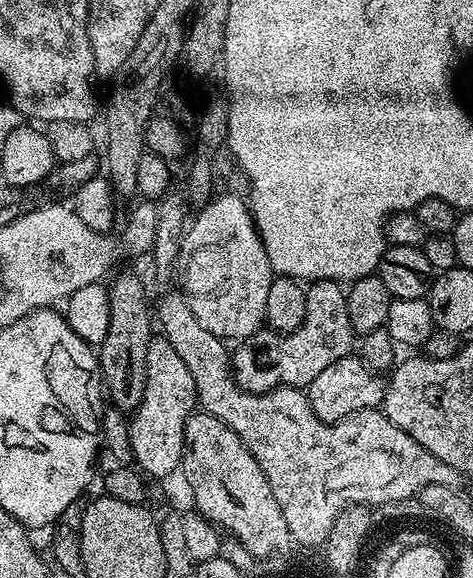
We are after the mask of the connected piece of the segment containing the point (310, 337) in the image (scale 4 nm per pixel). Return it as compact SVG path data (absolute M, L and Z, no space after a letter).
M331 278L313 281L306 290L306 316L298 329L289 334L277 334L275 330L261 328L241 341L235 347L237 350L231 351L232 376L236 383L242 390L255 394L265 394L279 386L306 388L314 380L314 376L318 376L318 372L323 372L325 368L330 368L330 364L349 357L354 350L354 331L346 312L347 299L348 295L341 283Z

